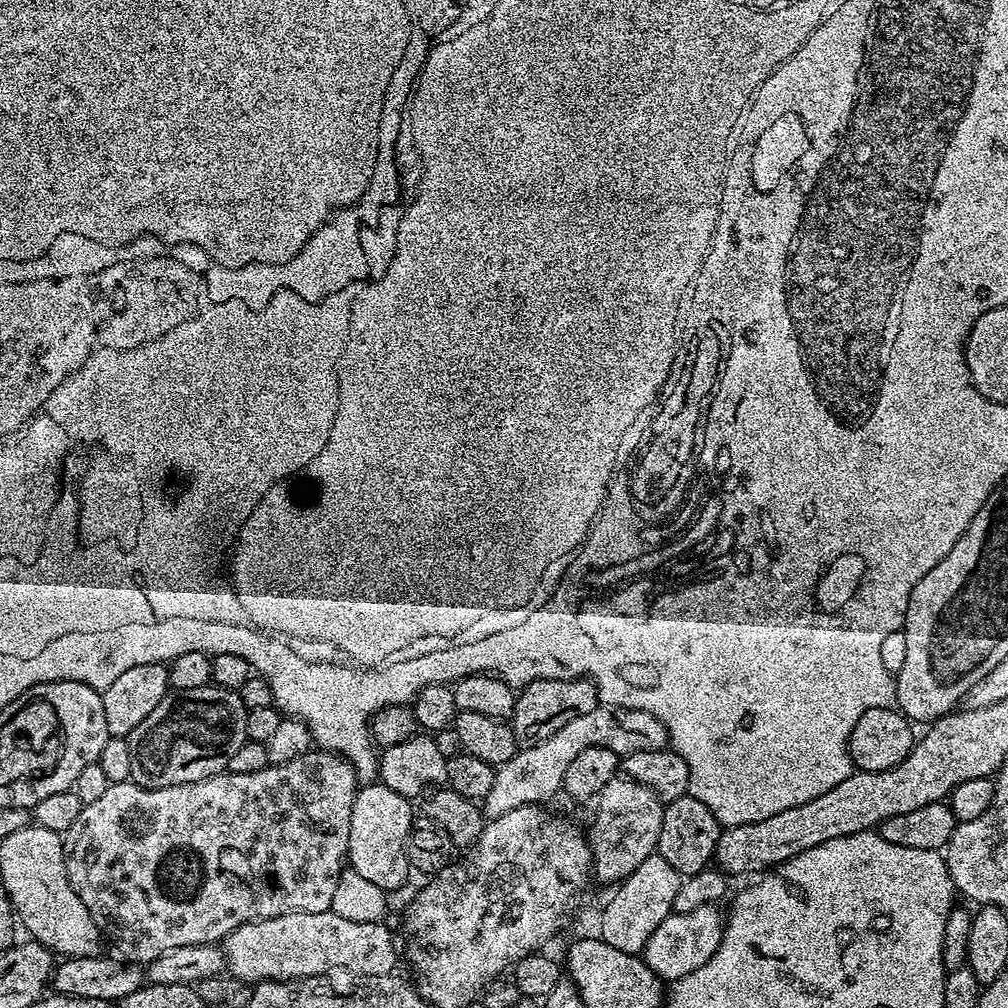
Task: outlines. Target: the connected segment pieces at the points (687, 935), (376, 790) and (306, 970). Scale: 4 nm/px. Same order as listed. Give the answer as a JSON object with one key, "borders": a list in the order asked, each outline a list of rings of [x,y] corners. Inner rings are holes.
{"borders":[[[[706,904],[690,913],[673,912],[665,918],[662,926],[658,926],[658,930],[654,930],[646,942],[642,953],[644,964],[650,966],[655,976],[664,982],[681,980],[686,974],[698,970],[698,966],[707,962],[720,945],[722,916],[715,910],[712,904]]],[[[379,782],[365,783],[352,799],[347,863],[351,871],[362,874],[366,882],[374,882],[374,886],[388,894],[402,887],[410,873],[406,849],[408,831],[412,829],[414,819],[412,808],[413,805],[405,796],[394,794],[394,790]]],[[[284,912],[280,916],[271,916],[265,920],[253,920],[250,924],[238,926],[233,932],[228,933],[222,941],[222,951],[227,971],[245,982],[259,982],[262,980],[300,980],[304,976],[317,976],[323,972],[333,970],[347,970],[358,976],[387,976],[393,971],[392,968],[392,932],[387,928],[387,923],[377,922],[350,922],[342,918],[337,912]]]]}

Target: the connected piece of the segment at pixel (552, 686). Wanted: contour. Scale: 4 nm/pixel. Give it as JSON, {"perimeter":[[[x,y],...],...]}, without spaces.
{"perimeter":[[[587,678],[579,680],[538,680],[519,689],[516,705],[510,717],[510,727],[516,739],[517,749],[533,748],[582,714],[590,714],[598,706],[596,685]]]}

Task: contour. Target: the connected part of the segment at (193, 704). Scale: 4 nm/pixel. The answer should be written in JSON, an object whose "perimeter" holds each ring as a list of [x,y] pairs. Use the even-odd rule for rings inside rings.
{"perimeter":[[[209,686],[164,696],[162,702],[158,702],[158,706],[154,706],[154,710],[150,710],[150,714],[146,714],[146,718],[142,718],[126,737],[130,746],[130,780],[143,788],[165,788],[217,776],[227,769],[230,757],[249,743],[247,717],[248,709],[244,707],[239,691]]]}

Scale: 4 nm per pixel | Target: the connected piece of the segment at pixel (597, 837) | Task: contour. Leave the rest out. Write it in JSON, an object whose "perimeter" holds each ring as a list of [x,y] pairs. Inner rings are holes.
{"perimeter":[[[625,776],[611,779],[595,804],[596,817],[592,820],[592,829],[586,832],[588,849],[592,852],[591,875],[615,886],[656,852],[658,834],[662,834],[664,804],[650,790]]]}

